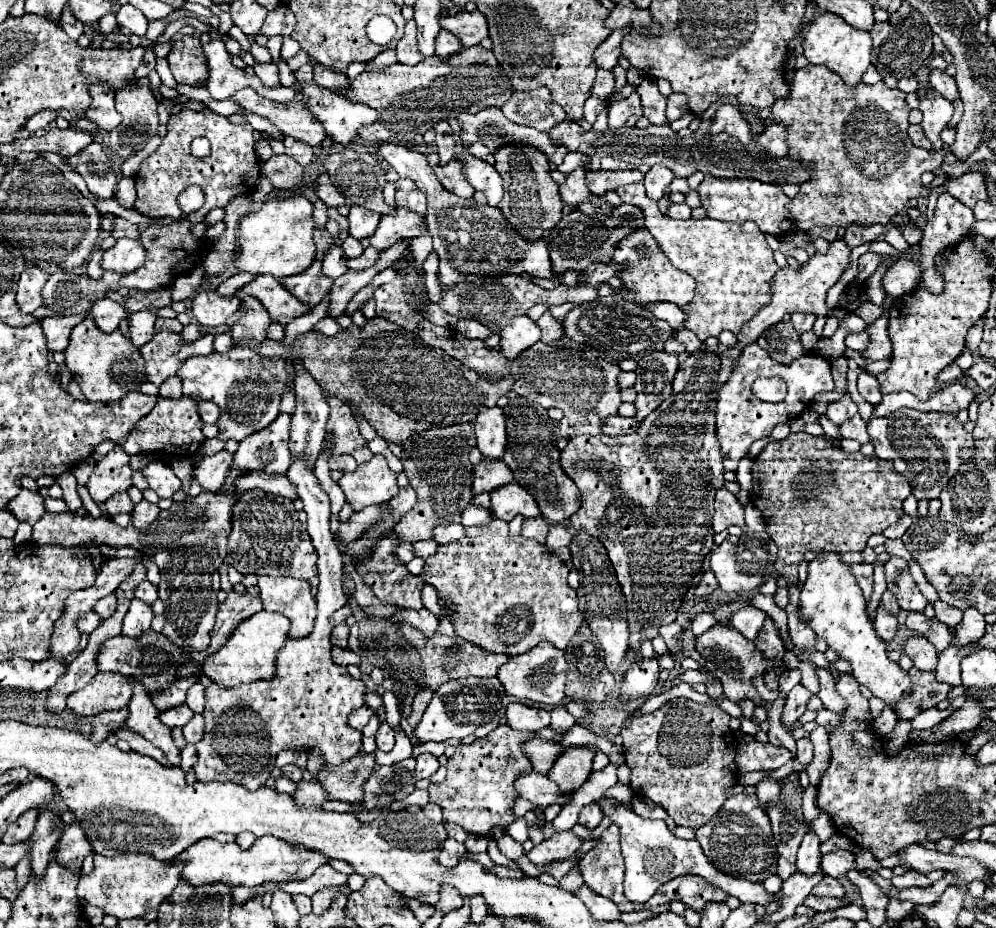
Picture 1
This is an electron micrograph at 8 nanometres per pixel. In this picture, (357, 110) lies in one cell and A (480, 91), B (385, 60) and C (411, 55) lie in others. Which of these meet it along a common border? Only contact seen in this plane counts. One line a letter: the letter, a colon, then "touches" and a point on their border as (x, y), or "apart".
A: touches (364, 104)
B: apart
C: apart

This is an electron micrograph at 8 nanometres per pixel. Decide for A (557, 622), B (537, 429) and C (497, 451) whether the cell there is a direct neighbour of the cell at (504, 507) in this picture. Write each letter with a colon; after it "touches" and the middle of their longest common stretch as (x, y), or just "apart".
A: touches (500, 518)
B: touches (529, 494)
C: apart

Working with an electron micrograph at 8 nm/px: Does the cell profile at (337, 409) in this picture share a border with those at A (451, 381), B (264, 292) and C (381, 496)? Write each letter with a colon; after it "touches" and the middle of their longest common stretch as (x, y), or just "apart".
A: touches (339, 398)
B: apart
C: touches (367, 461)

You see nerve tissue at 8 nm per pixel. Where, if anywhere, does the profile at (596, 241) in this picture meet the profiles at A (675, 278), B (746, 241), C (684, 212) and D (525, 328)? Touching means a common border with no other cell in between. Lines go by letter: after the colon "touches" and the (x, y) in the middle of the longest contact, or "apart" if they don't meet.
A: touches (622, 240)
B: touches (639, 208)
C: apart
D: apart

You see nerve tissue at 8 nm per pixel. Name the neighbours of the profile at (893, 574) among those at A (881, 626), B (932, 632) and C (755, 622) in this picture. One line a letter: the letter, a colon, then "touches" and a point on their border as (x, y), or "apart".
A: touches (894, 596)
B: touches (915, 611)
C: apart

